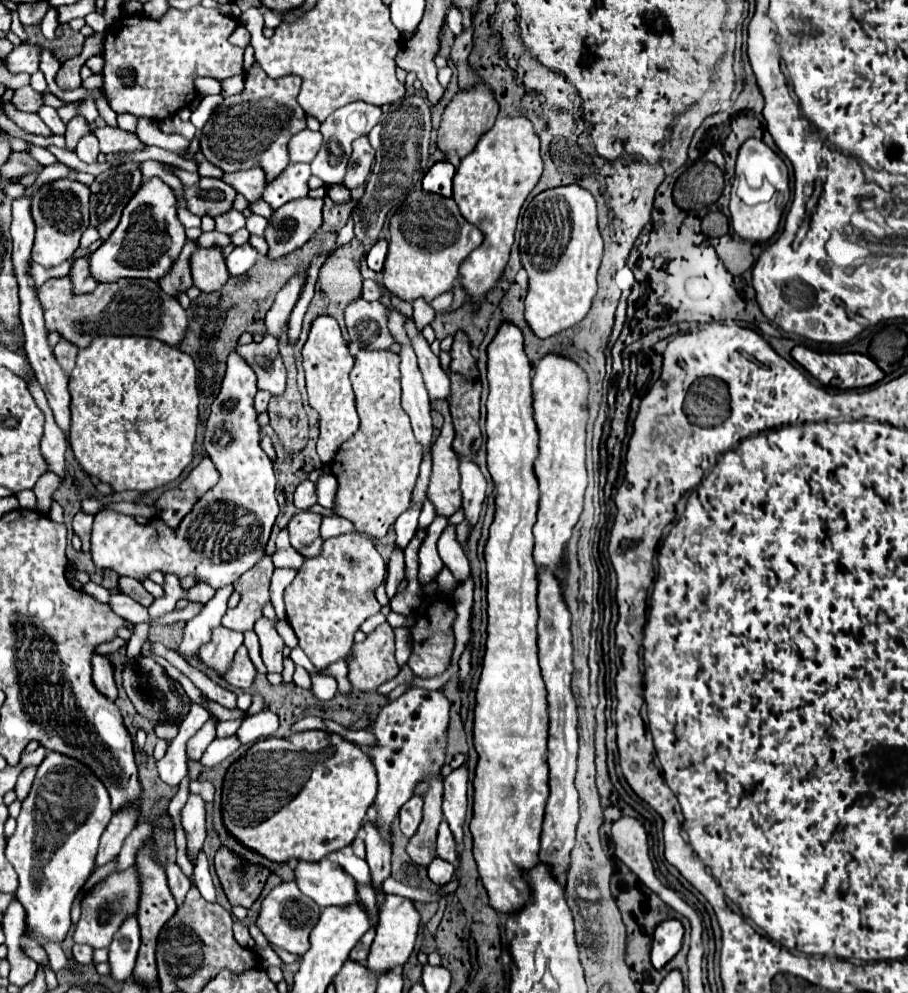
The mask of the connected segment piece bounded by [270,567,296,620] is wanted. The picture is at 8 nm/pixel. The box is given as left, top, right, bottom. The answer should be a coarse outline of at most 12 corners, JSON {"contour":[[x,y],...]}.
{"contour":[[274,569],[270,601],[277,620],[286,618],[282,593],[296,577],[296,569]]}

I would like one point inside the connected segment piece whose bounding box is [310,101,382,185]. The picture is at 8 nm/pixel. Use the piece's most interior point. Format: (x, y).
(345, 124)

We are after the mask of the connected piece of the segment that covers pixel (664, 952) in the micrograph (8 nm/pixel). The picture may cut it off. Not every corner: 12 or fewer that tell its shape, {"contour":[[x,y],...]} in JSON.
{"contour":[[662,921],[652,935],[650,961],[662,969],[682,945],[684,927]]}

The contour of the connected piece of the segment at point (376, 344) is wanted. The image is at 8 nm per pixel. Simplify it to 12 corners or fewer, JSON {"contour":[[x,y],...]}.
{"contour":[[352,301],[344,311],[360,349],[394,343],[380,301]]}

